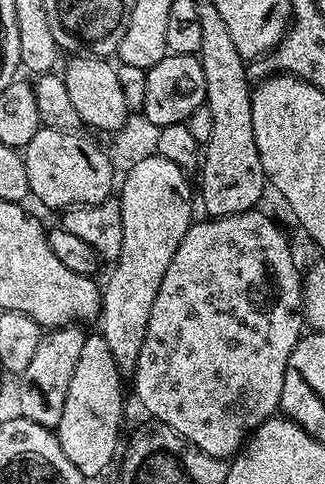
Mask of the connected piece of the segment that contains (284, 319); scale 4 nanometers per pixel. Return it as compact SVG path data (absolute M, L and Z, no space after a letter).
M262 210L200 220L191 223L188 234L184 234L184 242L180 242L168 270L164 270L164 282L160 282L160 294L156 294L156 302L152 302L152 314L148 318L148 334L144 334L144 346L140 346L140 358L134 367L132 383L139 402L146 407L147 417L159 420L164 426L176 430L176 434L180 434L188 442L207 452L209 456L230 458L247 443L253 429L261 426L265 420L279 411L284 390L284 370L288 366L288 358L296 342L304 335L302 314L304 276L300 268L298 272L297 266L294 265L294 252L290 249L285 234L262 213Z

